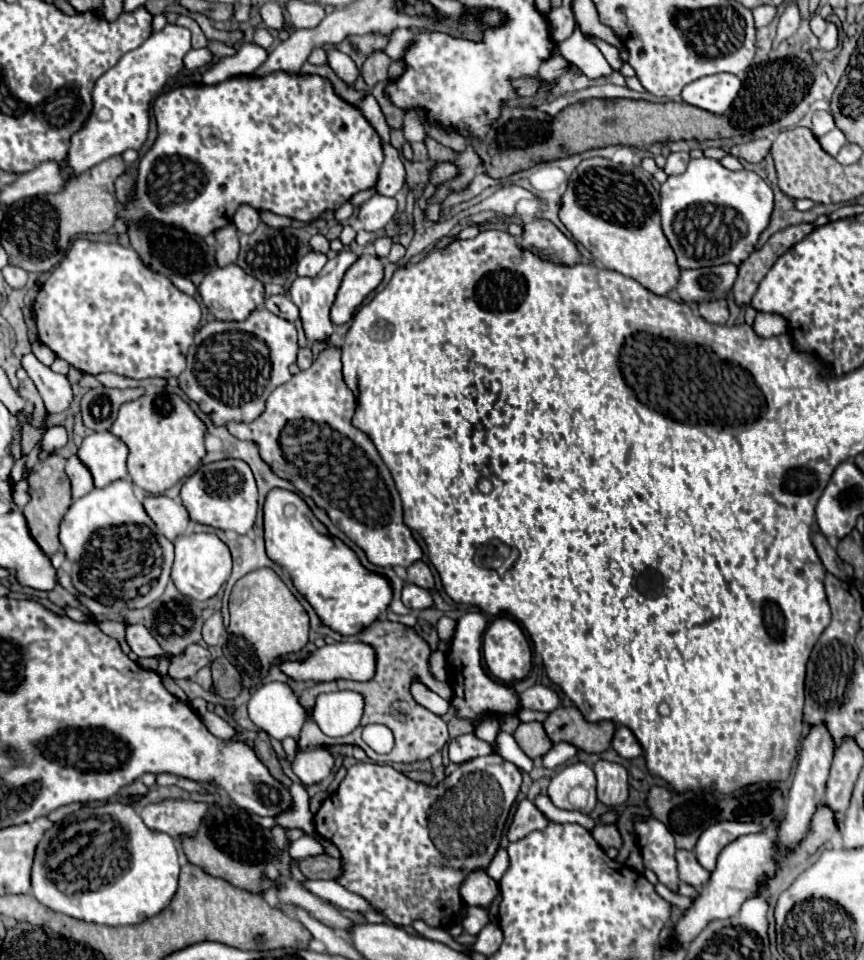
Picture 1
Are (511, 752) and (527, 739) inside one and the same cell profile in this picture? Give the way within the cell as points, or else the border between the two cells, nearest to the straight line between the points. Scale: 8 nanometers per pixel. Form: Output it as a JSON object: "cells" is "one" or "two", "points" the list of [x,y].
{"cells":"two","points":[[513,734],[514,738],[516,739],[516,742],[518,743],[518,746],[522,749],[522,752],[524,752],[526,756],[529,756],[535,763]]}

